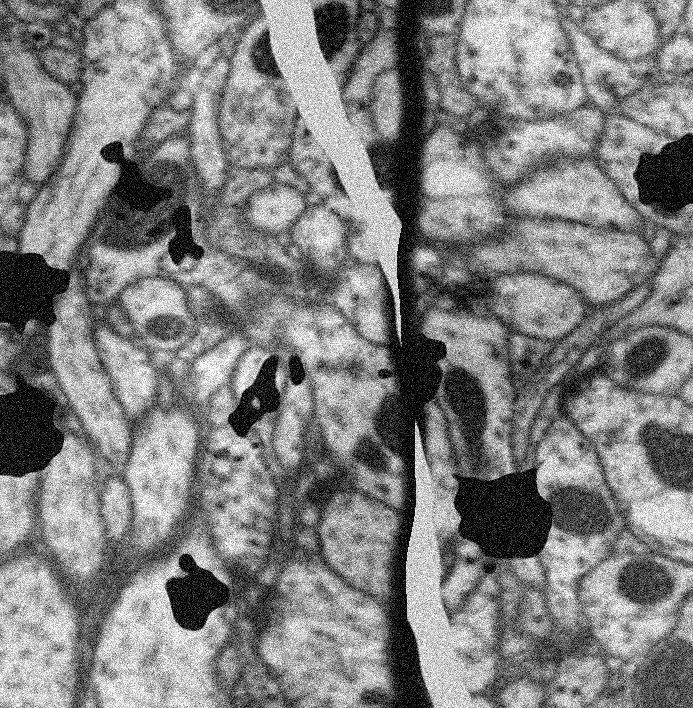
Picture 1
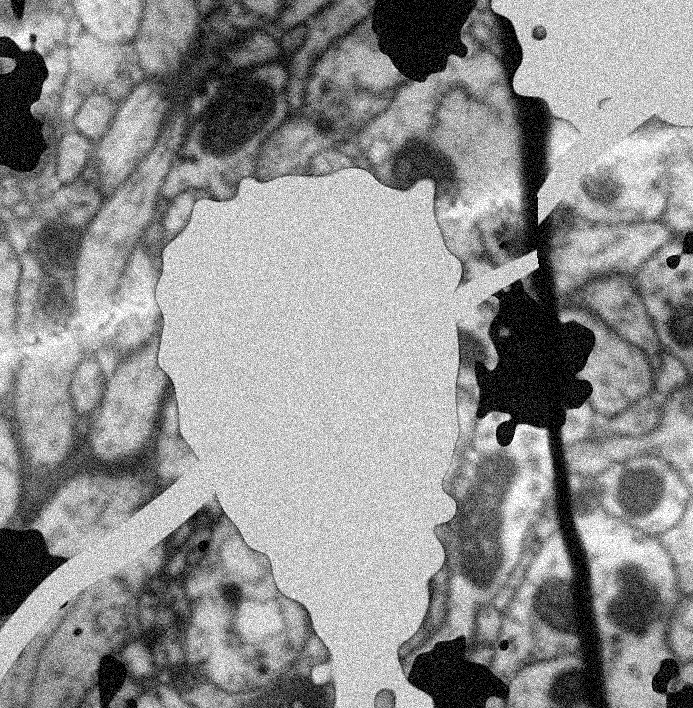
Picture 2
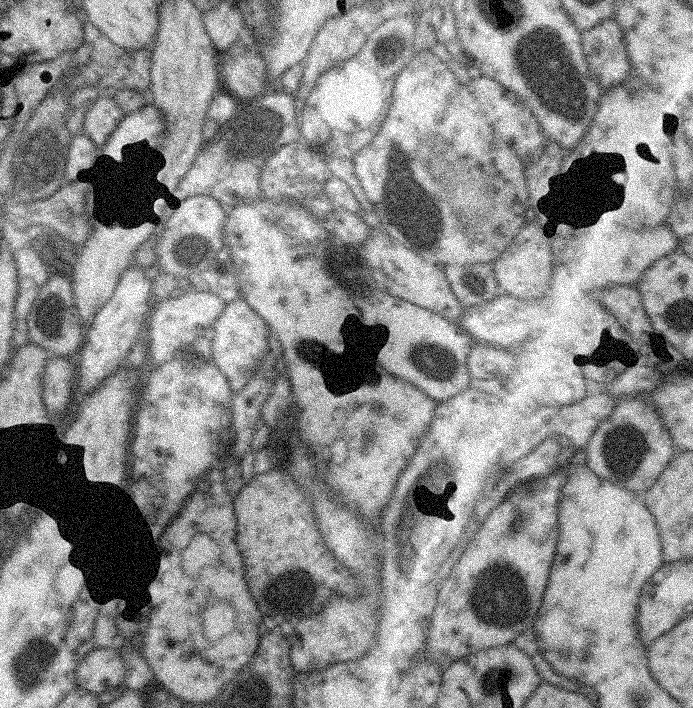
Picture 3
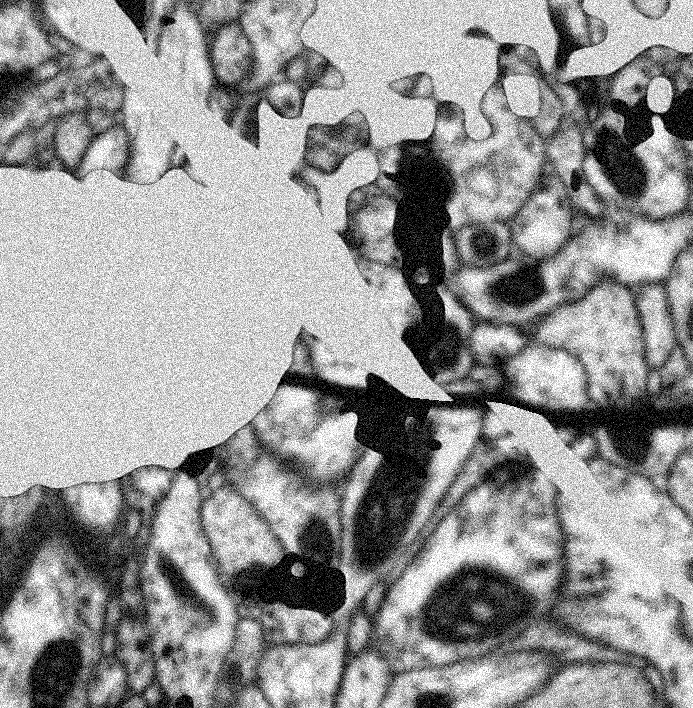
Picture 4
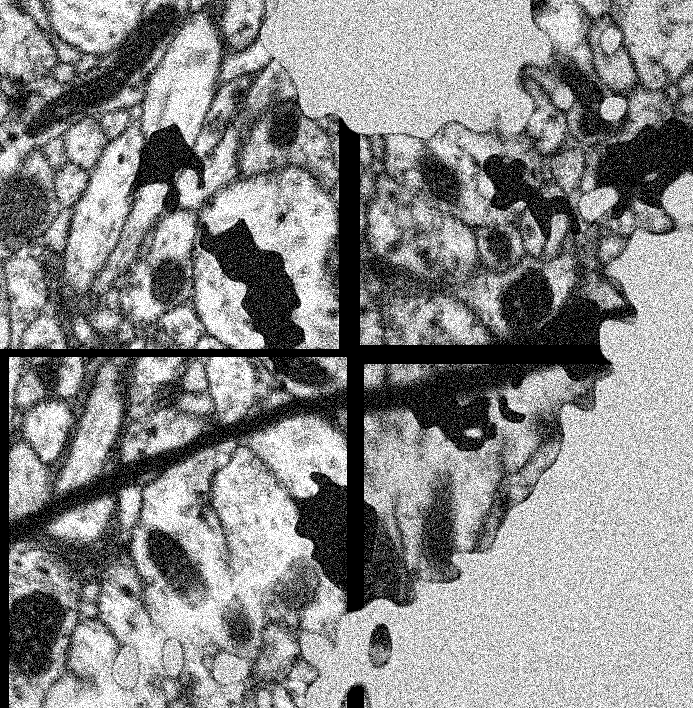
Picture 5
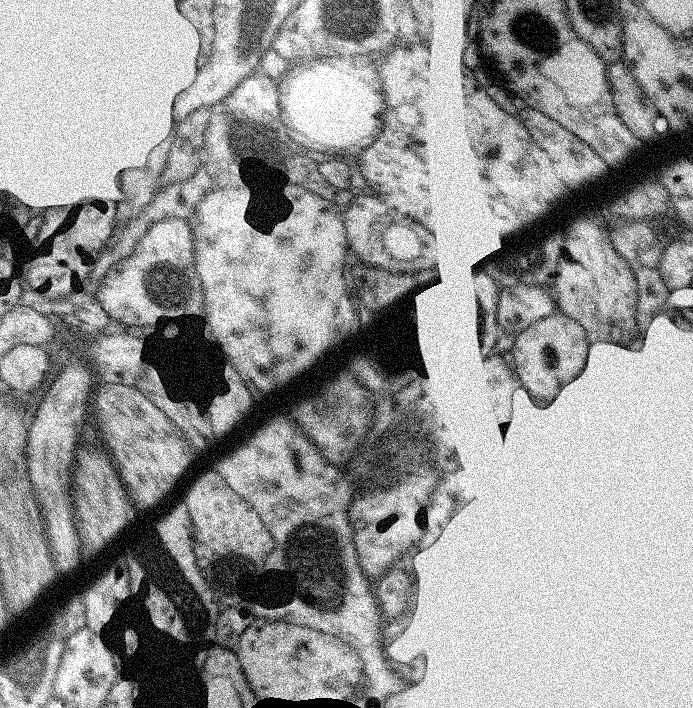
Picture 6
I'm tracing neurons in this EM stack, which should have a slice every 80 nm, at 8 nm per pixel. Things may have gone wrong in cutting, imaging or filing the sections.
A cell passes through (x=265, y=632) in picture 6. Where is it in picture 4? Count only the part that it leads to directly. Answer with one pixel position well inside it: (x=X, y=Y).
(x=401, y=475)

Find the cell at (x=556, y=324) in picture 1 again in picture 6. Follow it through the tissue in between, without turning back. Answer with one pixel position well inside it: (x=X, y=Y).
(x=551, y=358)

